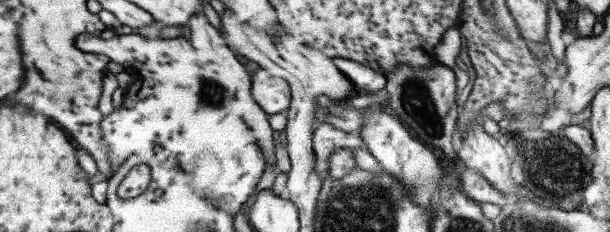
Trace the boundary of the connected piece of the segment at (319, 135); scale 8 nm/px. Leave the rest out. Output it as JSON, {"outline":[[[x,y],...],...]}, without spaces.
{"outline":[[[319,122],[313,133],[313,151],[315,152],[314,170],[322,173],[329,169],[331,155],[337,149],[364,149],[361,135],[344,132],[330,123]]]}

